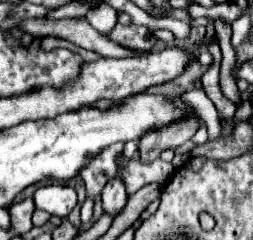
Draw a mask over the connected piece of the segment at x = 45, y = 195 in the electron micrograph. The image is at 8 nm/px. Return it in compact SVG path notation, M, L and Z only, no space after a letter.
M66 184L40 186L34 192L34 204L38 210L46 210L48 214L64 218L76 206L76 190Z

